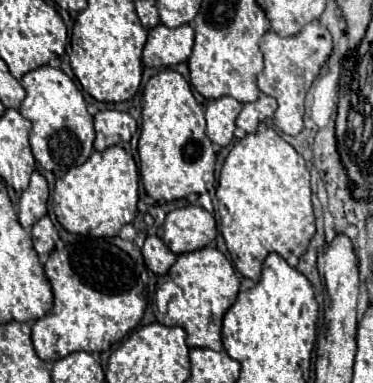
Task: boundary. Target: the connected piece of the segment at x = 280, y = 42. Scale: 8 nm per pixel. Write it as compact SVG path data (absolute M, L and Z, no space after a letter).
M319 21L305 25L293 37L281 37L275 31L267 31L261 37L261 51L265 57L265 67L257 75L257 87L261 93L277 99L279 107L277 107L275 119L273 119L275 125L287 135L299 135L303 129L305 93L309 91L309 87L315 81L315 77L319 75L323 63L331 55L331 33Z

